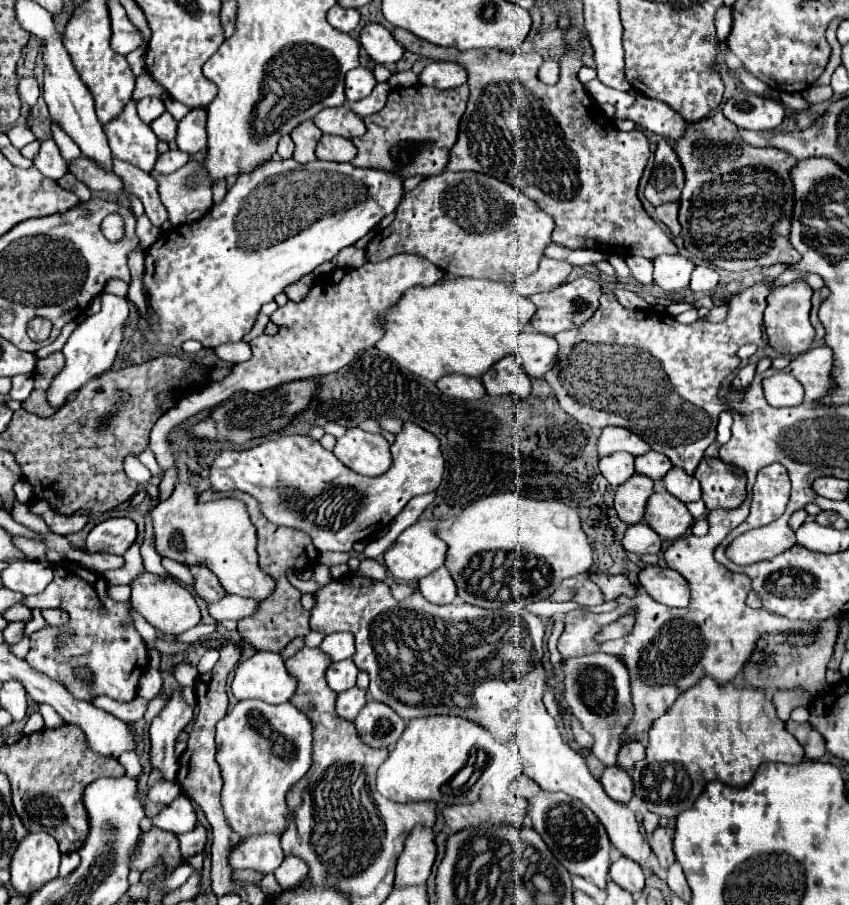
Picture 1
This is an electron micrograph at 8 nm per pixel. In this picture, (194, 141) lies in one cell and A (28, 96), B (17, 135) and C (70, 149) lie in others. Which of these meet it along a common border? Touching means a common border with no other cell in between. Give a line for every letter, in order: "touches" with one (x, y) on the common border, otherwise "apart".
A: apart
B: apart
C: apart

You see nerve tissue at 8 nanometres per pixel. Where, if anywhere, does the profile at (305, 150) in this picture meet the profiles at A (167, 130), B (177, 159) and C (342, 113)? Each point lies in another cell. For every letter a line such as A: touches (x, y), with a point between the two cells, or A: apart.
A: apart
B: apart
C: touches (317, 126)

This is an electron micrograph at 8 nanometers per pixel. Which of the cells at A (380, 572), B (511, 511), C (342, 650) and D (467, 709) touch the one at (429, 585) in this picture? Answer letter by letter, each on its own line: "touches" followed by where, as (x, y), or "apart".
A: apart
B: touches (453, 581)
C: apart
D: touches (430, 601)

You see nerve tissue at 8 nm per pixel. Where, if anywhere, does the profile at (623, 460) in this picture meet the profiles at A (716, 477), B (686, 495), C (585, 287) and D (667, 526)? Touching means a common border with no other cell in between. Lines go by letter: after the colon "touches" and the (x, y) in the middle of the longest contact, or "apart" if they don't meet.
A: apart
B: apart
C: apart
D: apart

